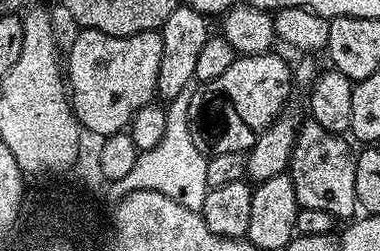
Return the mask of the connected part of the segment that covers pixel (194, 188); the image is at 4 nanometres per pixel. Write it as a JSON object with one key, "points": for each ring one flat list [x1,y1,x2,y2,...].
{"points":[[196,78,191,79,182,87,181,94,167,104,166,132,162,135,161,142,158,147,141,150,137,154,134,167,130,167,126,178,132,189,158,191,159,194,182,204,187,210,196,212,200,211,209,190,206,183,207,154,194,146,188,130,190,99,197,93,199,86]]}

